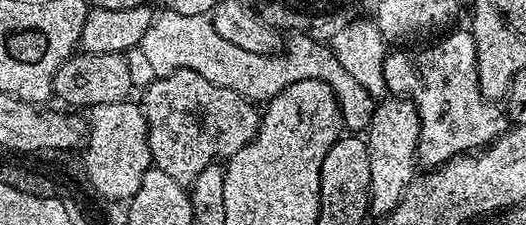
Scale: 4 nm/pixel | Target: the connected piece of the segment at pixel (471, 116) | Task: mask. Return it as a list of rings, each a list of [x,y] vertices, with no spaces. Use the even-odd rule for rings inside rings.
[[[465,29],[465,30],[457,30],[454,32],[454,34],[449,34],[449,35],[448,34],[449,33],[446,33],[444,36],[441,36],[441,37],[446,36],[446,38],[439,39],[438,42],[434,44],[434,46],[425,46],[422,48],[422,50],[393,50],[393,49],[390,49],[388,51],[388,53],[386,53],[385,63],[383,64],[383,80],[385,81],[386,91],[388,91],[388,93],[390,95],[393,95],[393,96],[396,96],[399,98],[408,98],[409,101],[412,102],[413,105],[417,107],[417,111],[419,112],[419,120],[421,121],[421,127],[419,128],[419,144],[417,145],[417,161],[418,161],[418,163],[420,163],[420,165],[422,167],[424,167],[424,165],[425,165],[425,168],[439,167],[442,164],[444,164],[445,162],[449,162],[452,158],[457,157],[458,154],[468,154],[470,152],[476,152],[476,151],[488,146],[490,142],[494,142],[494,140],[497,139],[497,137],[499,135],[504,134],[507,129],[506,111],[504,109],[502,109],[502,107],[500,110],[500,108],[497,107],[500,105],[498,105],[498,103],[496,101],[484,98],[484,96],[481,94],[481,89],[479,88],[479,84],[477,83],[477,53],[475,52],[475,40],[473,39],[472,33],[470,33],[470,31],[468,29]]]

